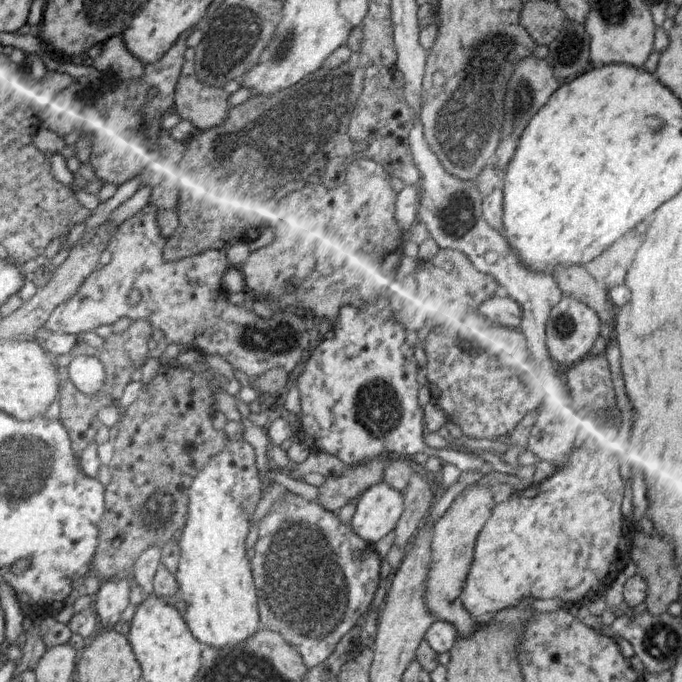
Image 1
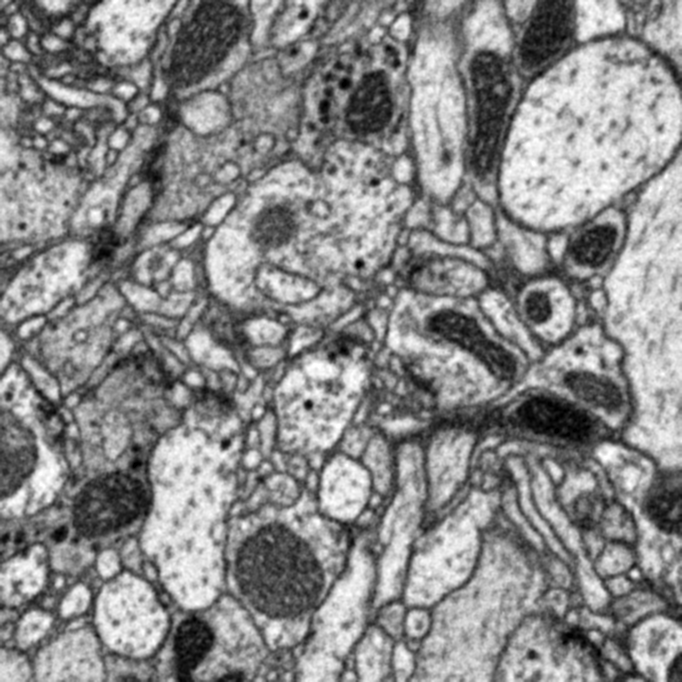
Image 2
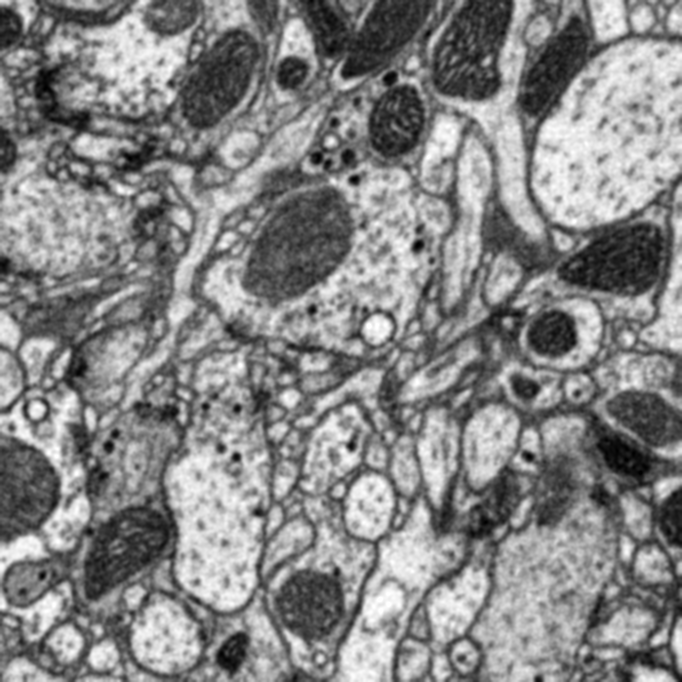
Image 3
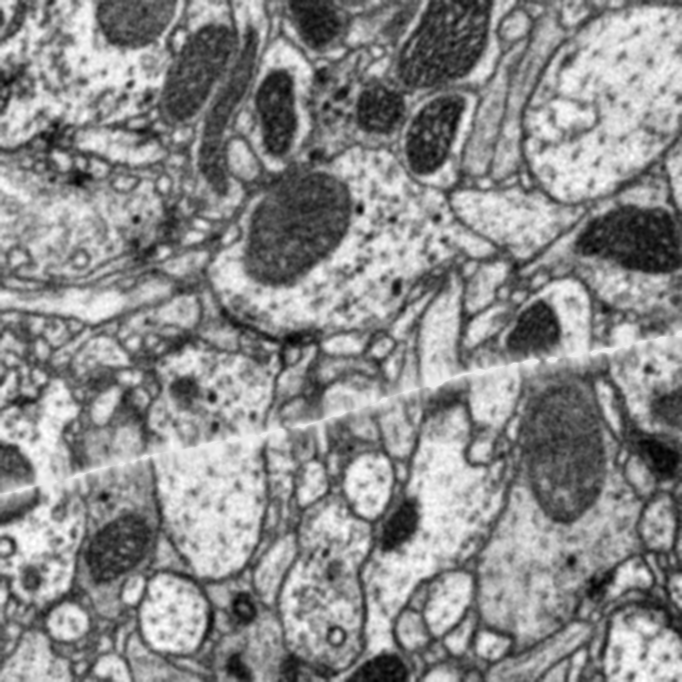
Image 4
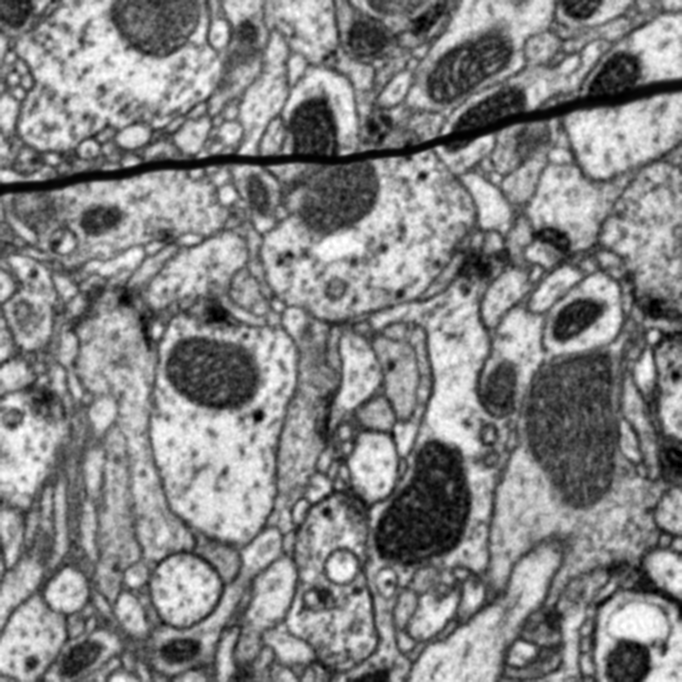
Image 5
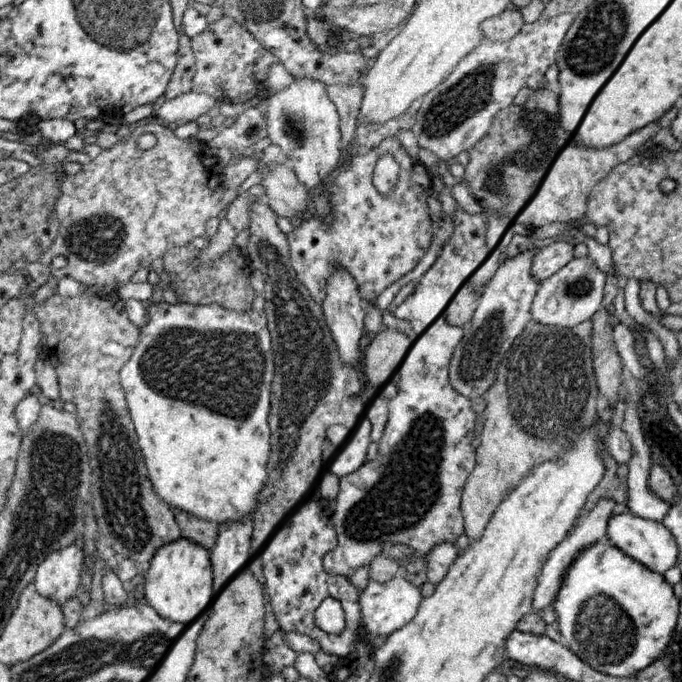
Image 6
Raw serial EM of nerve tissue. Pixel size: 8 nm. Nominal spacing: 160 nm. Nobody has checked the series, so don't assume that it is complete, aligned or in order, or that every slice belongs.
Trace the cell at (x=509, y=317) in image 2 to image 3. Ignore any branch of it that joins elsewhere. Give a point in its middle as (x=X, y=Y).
(x=578, y=390)

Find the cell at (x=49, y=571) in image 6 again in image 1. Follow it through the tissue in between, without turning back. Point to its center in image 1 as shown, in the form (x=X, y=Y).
(x=55, y=671)

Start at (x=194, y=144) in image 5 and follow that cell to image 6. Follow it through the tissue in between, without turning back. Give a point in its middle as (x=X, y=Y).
(x=188, y=107)

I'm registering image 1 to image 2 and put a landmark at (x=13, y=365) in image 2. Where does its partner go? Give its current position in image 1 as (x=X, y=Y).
(x=43, y=384)

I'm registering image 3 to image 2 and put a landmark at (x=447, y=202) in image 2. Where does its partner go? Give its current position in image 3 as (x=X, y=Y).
(x=471, y=226)

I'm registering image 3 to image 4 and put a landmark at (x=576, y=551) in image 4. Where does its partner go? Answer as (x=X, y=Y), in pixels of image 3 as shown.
(x=574, y=565)

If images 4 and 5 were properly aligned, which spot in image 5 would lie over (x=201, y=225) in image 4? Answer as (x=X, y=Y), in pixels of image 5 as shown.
(x=227, y=201)

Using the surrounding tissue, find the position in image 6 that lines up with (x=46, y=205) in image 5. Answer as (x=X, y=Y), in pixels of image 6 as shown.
(x=27, y=217)

